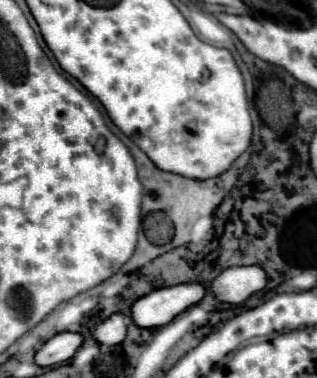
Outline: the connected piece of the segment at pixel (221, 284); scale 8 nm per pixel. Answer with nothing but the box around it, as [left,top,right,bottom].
[212,265,268,305]

